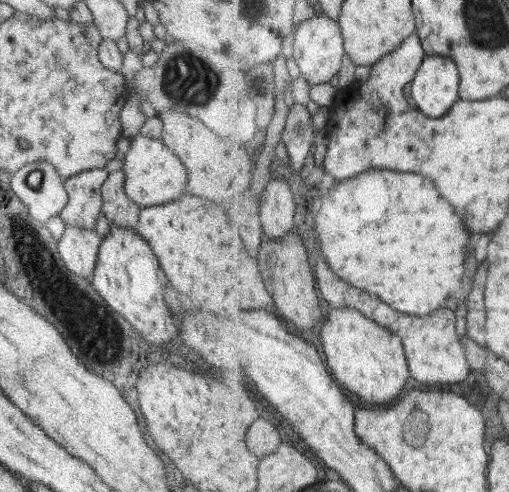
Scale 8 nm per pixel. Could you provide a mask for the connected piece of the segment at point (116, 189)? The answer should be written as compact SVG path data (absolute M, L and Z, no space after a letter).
M123 170L108 173L102 190L102 213L113 226L127 226L136 230L140 206L135 204L125 192L125 172Z

